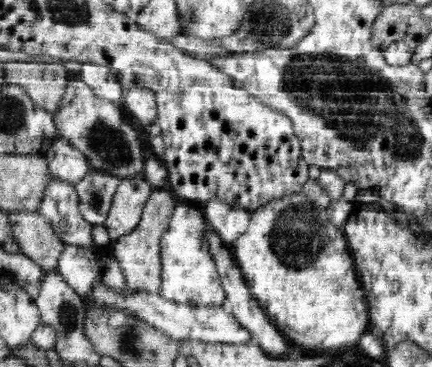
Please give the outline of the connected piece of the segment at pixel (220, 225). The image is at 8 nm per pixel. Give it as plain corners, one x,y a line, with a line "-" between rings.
210,201
203,207
206,221
223,243
233,243
249,225
250,212
232,205

